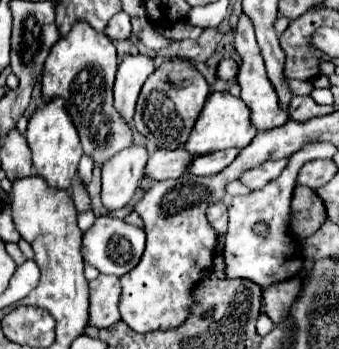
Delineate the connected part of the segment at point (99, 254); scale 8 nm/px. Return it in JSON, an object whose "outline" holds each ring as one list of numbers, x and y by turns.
{"outline":[[102,215,96,217,94,225,82,235,82,257,88,265,96,267,104,275,126,275,132,271,144,253,144,231,140,227,132,227,122,219]]}

